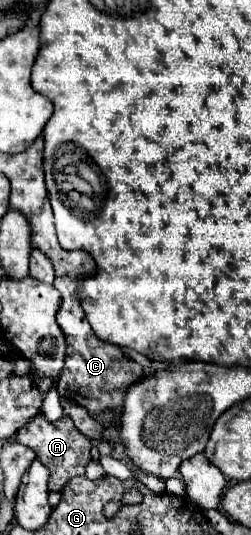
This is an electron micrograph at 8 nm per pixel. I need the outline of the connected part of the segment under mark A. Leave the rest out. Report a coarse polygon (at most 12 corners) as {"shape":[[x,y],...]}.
{"shape":[[69,416],[19,429],[50,471],[49,490],[83,476],[91,440]]}

